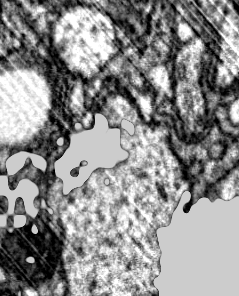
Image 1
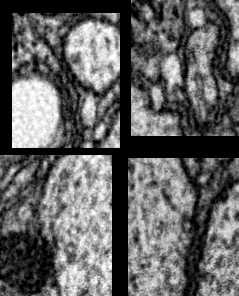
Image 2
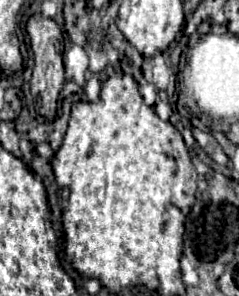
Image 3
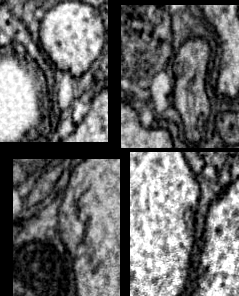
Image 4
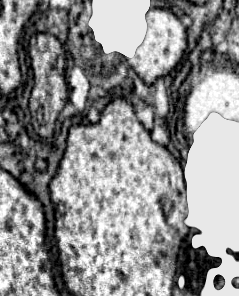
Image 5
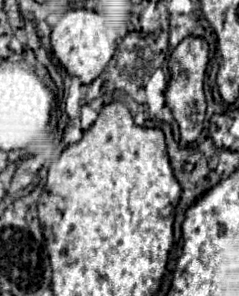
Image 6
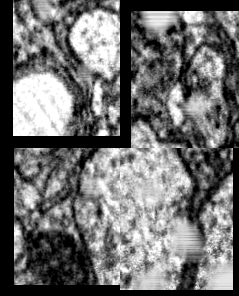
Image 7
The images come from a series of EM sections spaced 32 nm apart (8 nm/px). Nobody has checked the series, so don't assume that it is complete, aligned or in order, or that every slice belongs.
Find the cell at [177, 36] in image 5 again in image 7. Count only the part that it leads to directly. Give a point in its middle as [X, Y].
[103, 40]

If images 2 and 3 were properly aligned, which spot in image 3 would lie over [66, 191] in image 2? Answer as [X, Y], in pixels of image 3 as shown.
[167, 160]

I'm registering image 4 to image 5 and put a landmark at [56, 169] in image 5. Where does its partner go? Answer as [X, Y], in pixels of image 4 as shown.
[192, 173]

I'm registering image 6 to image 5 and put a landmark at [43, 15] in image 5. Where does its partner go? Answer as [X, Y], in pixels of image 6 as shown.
[195, 20]

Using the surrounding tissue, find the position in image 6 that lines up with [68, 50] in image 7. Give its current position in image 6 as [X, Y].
[49, 50]

